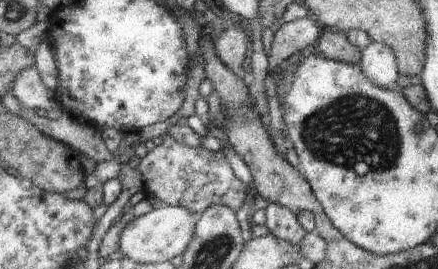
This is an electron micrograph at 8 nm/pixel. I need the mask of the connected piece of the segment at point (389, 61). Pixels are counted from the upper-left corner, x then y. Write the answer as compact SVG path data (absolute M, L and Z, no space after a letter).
M373 41L365 47L359 66L378 87L401 91L397 55L385 43Z

